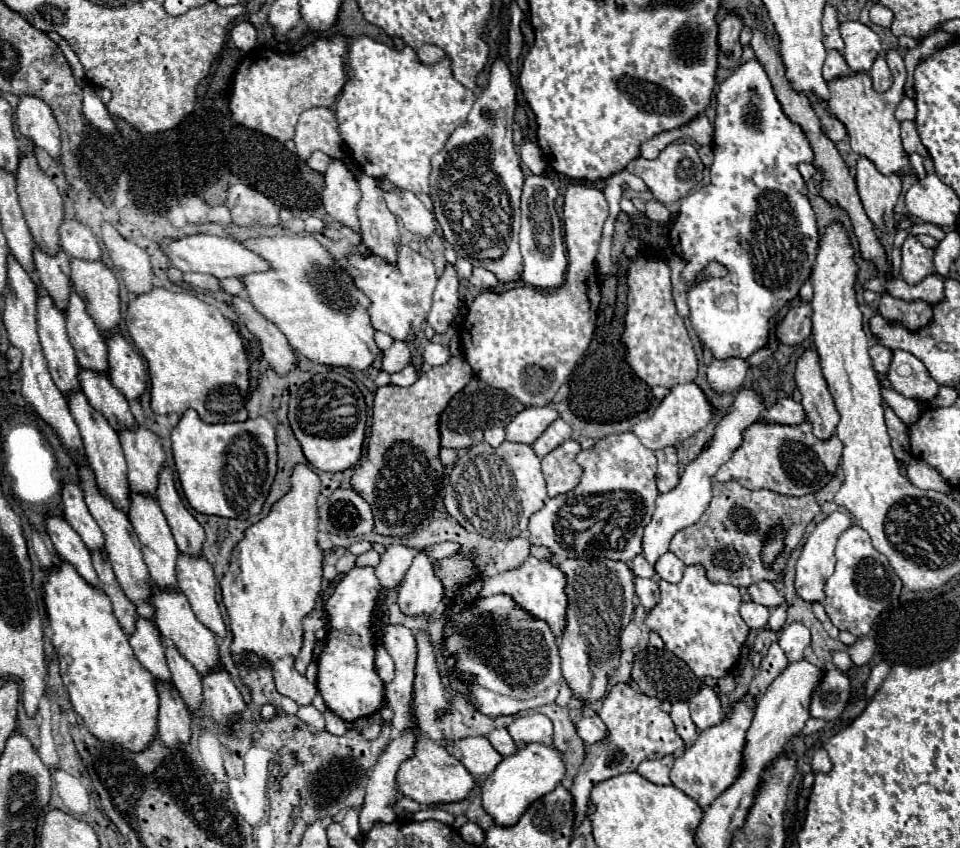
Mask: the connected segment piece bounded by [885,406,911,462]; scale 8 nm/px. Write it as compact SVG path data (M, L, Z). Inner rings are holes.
M889 406L885 408L885 424L887 424L887 432L891 438L895 456L903 462L909 462L911 456L909 456L909 446L907 446L907 426L895 416L895 412Z

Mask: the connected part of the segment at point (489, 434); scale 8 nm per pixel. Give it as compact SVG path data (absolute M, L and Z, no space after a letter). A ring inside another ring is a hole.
M487 428L487 430L483 432L483 440L485 440L487 444L491 444L493 448L497 448L497 446L505 440L505 428Z

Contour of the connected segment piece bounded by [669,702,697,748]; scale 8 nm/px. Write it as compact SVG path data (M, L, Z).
M675 702L669 714L671 714L671 720L675 724L677 734L685 742L685 748L691 748L695 744L695 740L697 740L697 728L695 728L691 716L689 716L687 702Z

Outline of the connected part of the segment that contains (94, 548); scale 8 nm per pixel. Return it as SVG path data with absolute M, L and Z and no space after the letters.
M65 484L63 486L63 512L65 520L71 524L71 528L81 536L85 546L91 552L99 552L105 548L103 532L93 520L91 512L87 510L87 504L83 500L83 492L77 484Z

